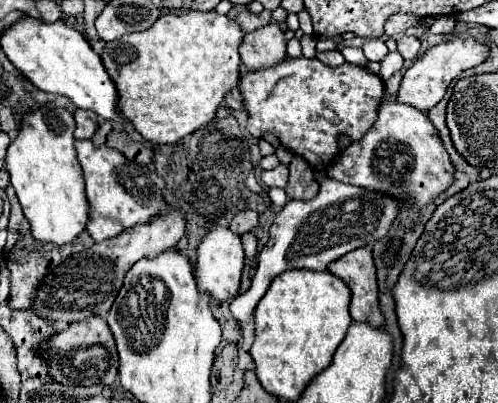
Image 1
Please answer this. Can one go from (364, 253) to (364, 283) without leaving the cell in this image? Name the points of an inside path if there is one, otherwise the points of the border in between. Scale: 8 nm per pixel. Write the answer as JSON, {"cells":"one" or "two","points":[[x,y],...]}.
{"cells":"one","points":[[367,268]]}

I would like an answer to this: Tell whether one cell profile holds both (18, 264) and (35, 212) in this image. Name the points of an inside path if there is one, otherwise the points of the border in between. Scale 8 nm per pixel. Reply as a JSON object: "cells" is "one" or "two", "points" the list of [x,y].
{"cells":"two","points":[[18,203],[21,204],[22,214],[25,214],[27,221],[30,223],[33,237],[36,237],[40,242],[46,242]]}

